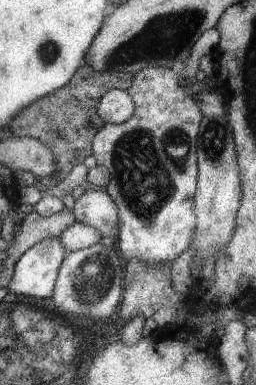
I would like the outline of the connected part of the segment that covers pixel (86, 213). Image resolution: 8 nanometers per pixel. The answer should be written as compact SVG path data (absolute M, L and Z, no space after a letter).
M98 190L84 191L75 200L73 211L78 221L92 225L101 232L102 237L112 237L114 240L119 237L119 206L107 192Z

